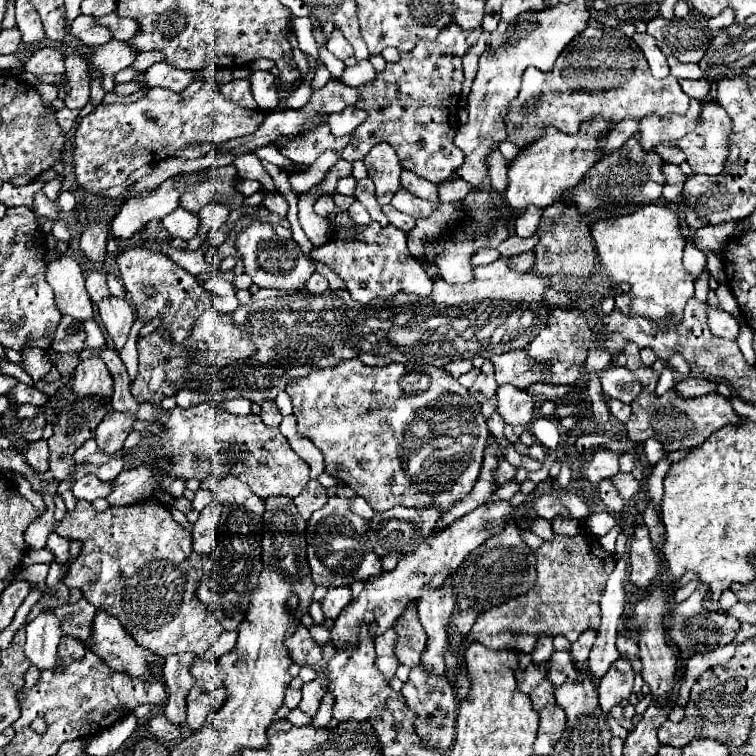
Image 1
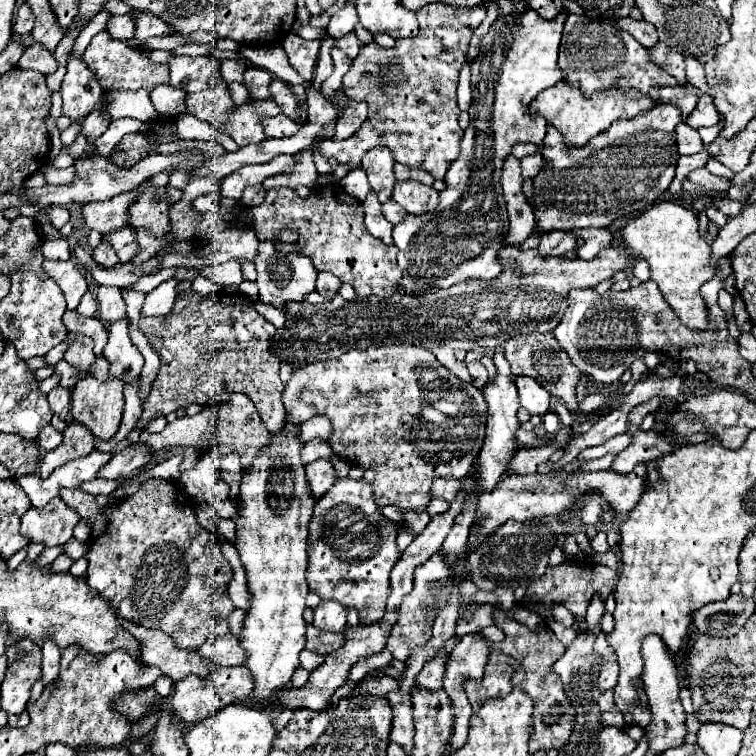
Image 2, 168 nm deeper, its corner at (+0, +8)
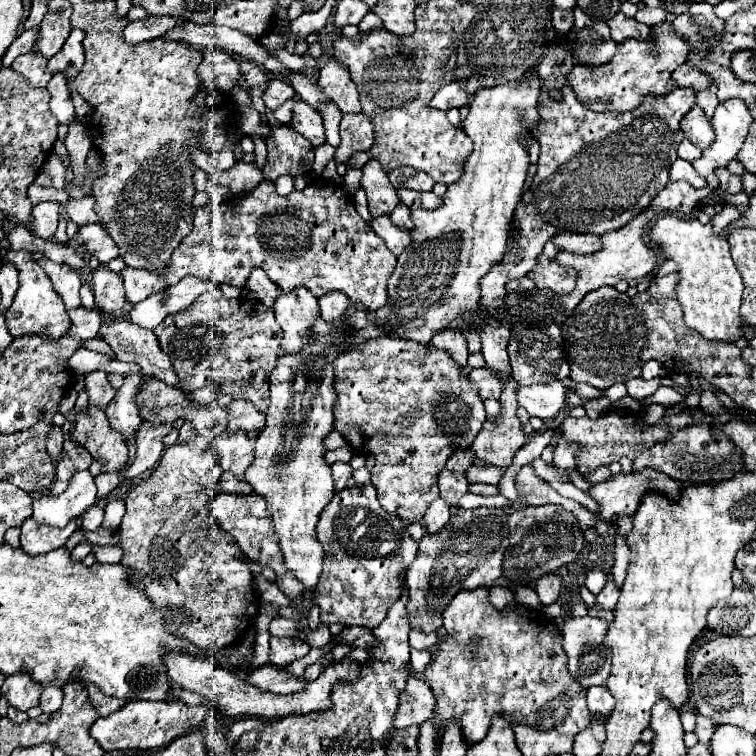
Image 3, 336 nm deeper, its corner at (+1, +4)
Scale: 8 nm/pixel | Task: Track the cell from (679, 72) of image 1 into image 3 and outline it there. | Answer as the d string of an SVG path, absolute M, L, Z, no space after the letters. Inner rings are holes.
M704 90L704 92L700 92L700 94L696 96L696 104L706 112L708 118L712 118L712 114L714 114L714 110L716 110L716 106L718 106L718 98L716 98L714 92Z

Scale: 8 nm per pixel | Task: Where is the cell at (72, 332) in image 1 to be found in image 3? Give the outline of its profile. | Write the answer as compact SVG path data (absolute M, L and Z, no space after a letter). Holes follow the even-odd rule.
M92 370L84 374L84 384L86 390L90 394L90 402L94 406L100 406L102 410L106 408L106 404L114 398L114 388L110 386L110 382L106 380L106 372L104 370Z

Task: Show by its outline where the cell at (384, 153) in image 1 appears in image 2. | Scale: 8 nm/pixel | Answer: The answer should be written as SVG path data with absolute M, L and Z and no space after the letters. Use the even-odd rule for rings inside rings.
M385 146L371 148L363 156L363 162L361 162L361 168L369 176L371 190L377 194L377 198L379 198L381 204L391 198L393 184L397 182L395 174L393 174L393 164L395 164L395 158L393 158L391 150L385 148Z

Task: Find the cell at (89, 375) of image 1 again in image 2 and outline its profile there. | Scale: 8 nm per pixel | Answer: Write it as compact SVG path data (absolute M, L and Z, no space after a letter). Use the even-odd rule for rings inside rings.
M87 376L87 378L81 378L77 382L77 386L73 388L73 394L71 394L71 416L75 422L83 424L95 438L99 440L113 440L113 436L117 434L119 430L119 424L121 424L121 418L123 418L123 406L125 406L125 400L123 400L123 384L115 378L109 378L107 382L99 382L97 378L93 376Z

